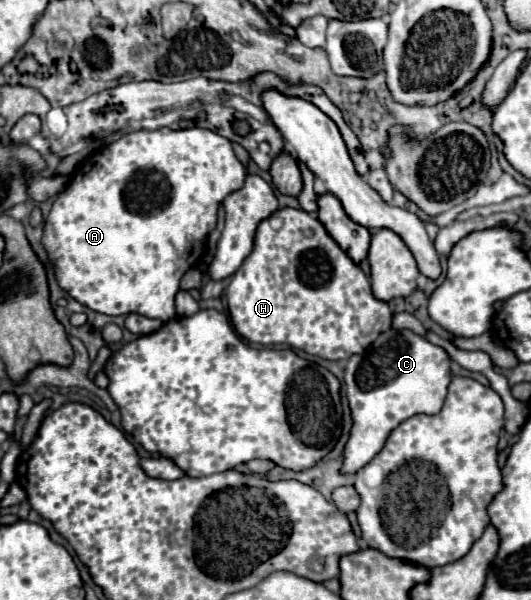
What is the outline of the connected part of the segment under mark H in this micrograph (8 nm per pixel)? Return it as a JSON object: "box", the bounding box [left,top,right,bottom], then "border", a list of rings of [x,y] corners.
{"box":[226,208,392,360],"border":[[[282,208],[278,214],[284,220],[282,228],[274,230],[270,220],[258,224],[254,248],[226,288],[228,312],[236,332],[256,344],[288,344],[324,360],[348,360],[352,354],[362,354],[382,332],[390,330],[392,310],[374,298],[366,274],[332,240],[318,218],[294,208]]]}

